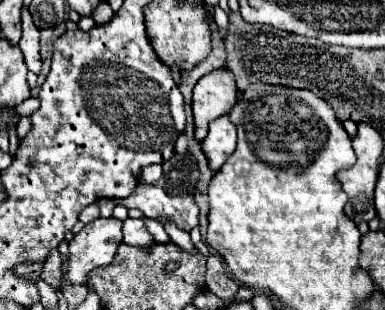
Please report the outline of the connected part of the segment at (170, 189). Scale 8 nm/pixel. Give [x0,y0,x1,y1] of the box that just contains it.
[116,152,198,232]

